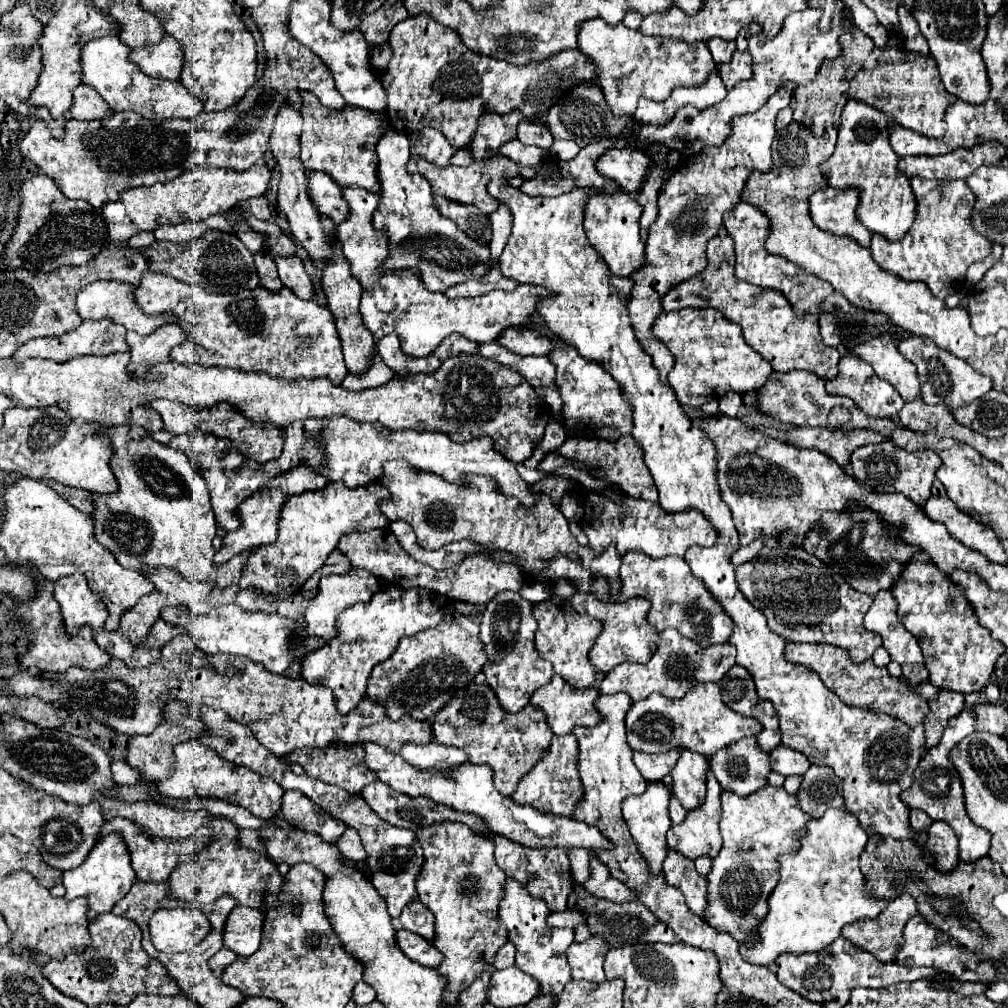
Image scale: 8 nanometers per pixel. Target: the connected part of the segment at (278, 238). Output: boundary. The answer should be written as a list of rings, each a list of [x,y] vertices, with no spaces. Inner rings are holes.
[[[246,216],[246,222],[258,230],[258,232],[266,232],[268,234],[268,242],[264,244],[264,252],[268,256],[284,256],[284,254],[294,254],[294,242],[276,226],[276,222],[268,220],[268,222],[260,222],[254,216]]]

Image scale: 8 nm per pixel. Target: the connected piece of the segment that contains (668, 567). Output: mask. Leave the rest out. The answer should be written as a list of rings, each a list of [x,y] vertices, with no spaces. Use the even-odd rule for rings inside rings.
[[[626,552],[620,564],[620,580],[622,580],[622,586],[616,596],[610,594],[608,582],[604,582],[604,586],[598,588],[598,584],[592,580],[588,584],[588,592],[604,602],[618,602],[618,600],[628,600],[638,596],[646,598],[652,604],[646,618],[658,632],[666,628],[676,628],[680,634],[688,636],[702,648],[728,642],[734,628],[732,620],[726,616],[720,604],[716,604],[712,594],[704,588],[704,584],[692,576],[684,558],[676,558],[676,556],[650,558],[650,556],[644,556],[642,552]]]

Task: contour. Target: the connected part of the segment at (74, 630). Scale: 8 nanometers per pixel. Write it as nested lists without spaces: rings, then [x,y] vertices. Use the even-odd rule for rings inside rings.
[[[72,574],[54,582],[54,598],[62,608],[62,620],[68,634],[78,634],[82,626],[102,630],[108,618],[104,604],[88,588],[82,574]]]

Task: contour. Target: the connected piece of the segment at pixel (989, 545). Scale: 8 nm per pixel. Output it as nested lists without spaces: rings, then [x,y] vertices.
[[[930,498],[924,504],[924,512],[930,520],[942,522],[948,532],[968,548],[974,548],[976,552],[982,552],[988,560],[994,560],[998,564],[1004,564],[1004,548],[1000,540],[994,536],[994,530],[982,522],[976,522],[974,518],[966,516],[958,506],[952,504],[950,498]]]

